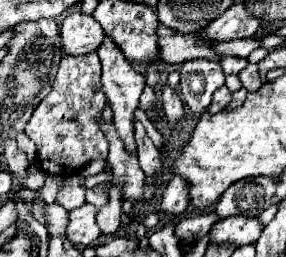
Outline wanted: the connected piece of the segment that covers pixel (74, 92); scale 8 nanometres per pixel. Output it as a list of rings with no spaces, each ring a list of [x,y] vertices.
[[[98,54],[86,56],[64,56],[58,74],[52,82],[50,94],[36,106],[24,132],[34,140],[38,148],[40,168],[48,174],[74,174],[84,164],[106,158],[108,142],[96,122],[106,104],[106,96],[100,84],[100,60]]]

